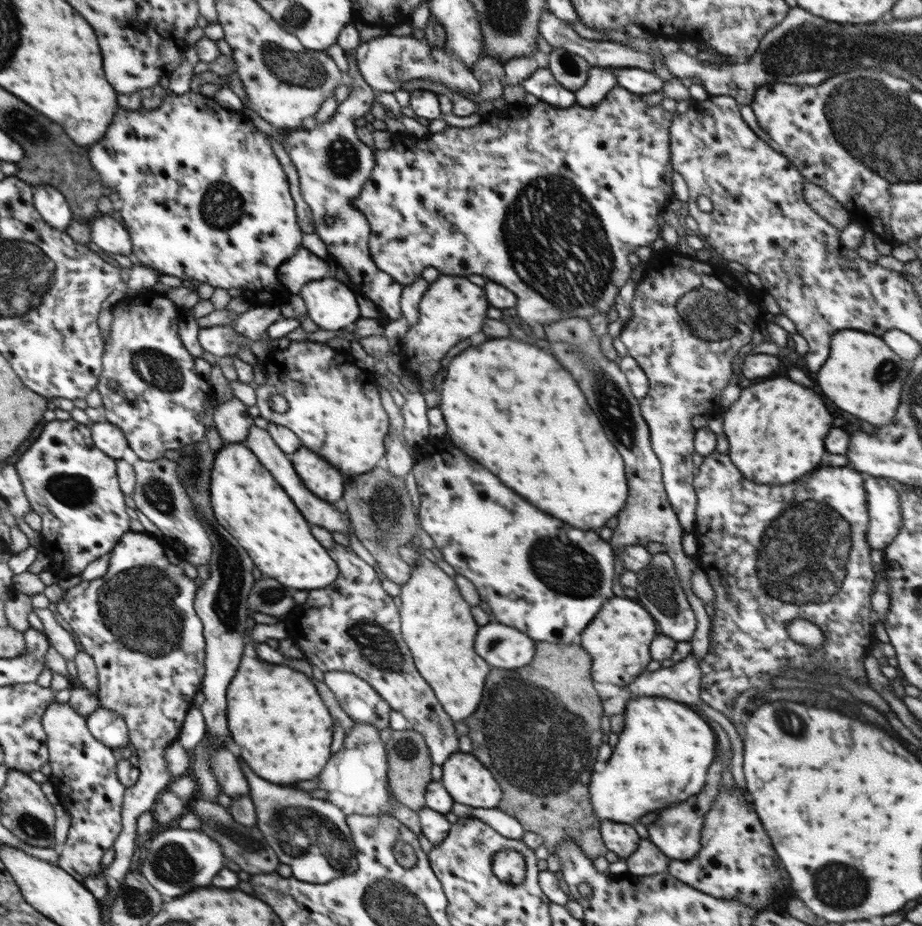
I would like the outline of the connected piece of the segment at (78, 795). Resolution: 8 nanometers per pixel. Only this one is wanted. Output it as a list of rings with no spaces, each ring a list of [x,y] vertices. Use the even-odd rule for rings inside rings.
[[[54,702],[50,704],[49,711],[45,714],[44,724],[49,735],[49,765],[52,768],[49,782],[53,784],[58,794],[59,804],[72,817],[66,842],[58,850],[58,864],[82,882],[89,876],[103,872],[100,866],[102,866],[104,851],[113,848],[114,841],[122,832],[121,811],[125,791],[128,788],[116,776],[116,758],[112,756],[112,750],[93,737],[93,733],[89,731],[88,718],[82,717],[68,703]]]

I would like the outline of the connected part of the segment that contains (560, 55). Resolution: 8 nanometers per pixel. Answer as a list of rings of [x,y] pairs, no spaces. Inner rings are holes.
[[[557,46],[545,57],[544,64],[551,70],[554,78],[571,91],[585,85],[589,68],[592,66],[580,55],[572,54]]]

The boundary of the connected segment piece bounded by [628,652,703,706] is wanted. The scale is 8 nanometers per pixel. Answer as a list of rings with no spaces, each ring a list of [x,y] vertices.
[[[689,654],[684,660],[676,661],[672,667],[656,672],[644,672],[628,689],[634,696],[666,696],[682,704],[700,706],[702,671],[698,659]]]

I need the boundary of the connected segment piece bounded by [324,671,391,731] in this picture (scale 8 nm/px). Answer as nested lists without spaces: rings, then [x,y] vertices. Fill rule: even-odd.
[[[328,671],[325,674],[324,682],[352,721],[374,725],[379,731],[390,725],[390,706],[368,682],[352,672]]]

